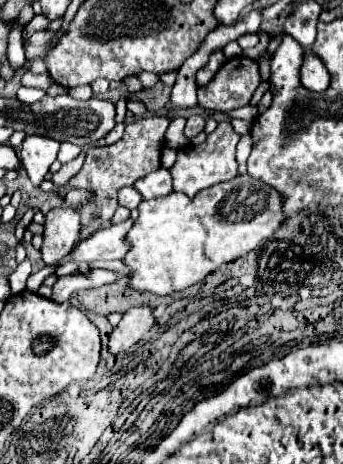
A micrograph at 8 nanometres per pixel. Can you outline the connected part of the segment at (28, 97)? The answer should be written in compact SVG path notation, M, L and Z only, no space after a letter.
M19 88L17 92L17 98L25 104L33 104L37 100L41 100L45 96L45 90L39 90L39 88Z

